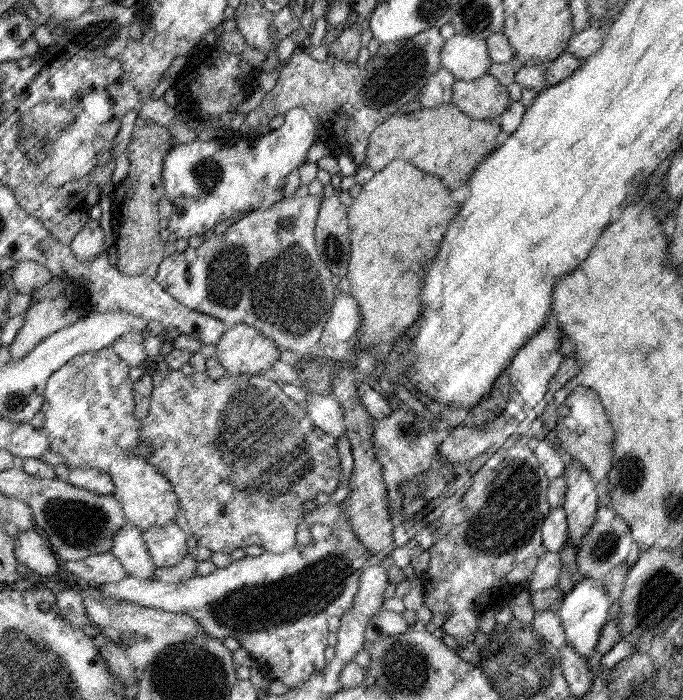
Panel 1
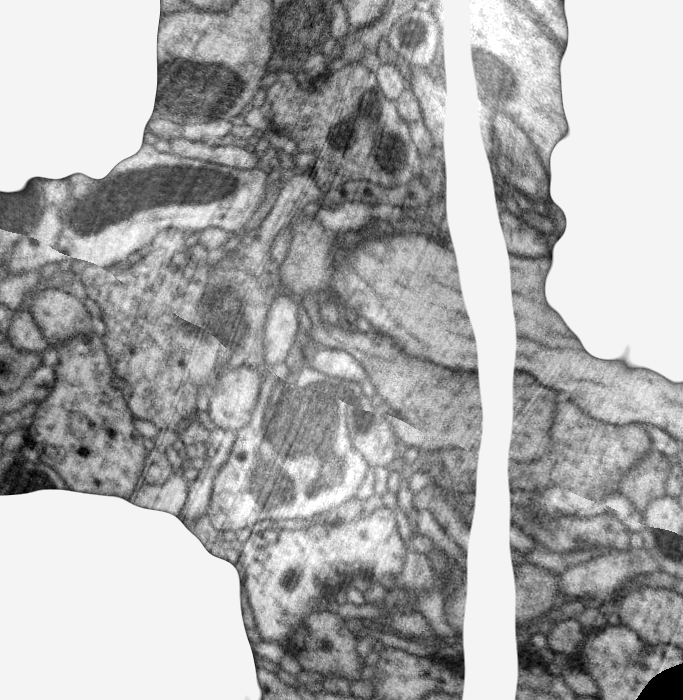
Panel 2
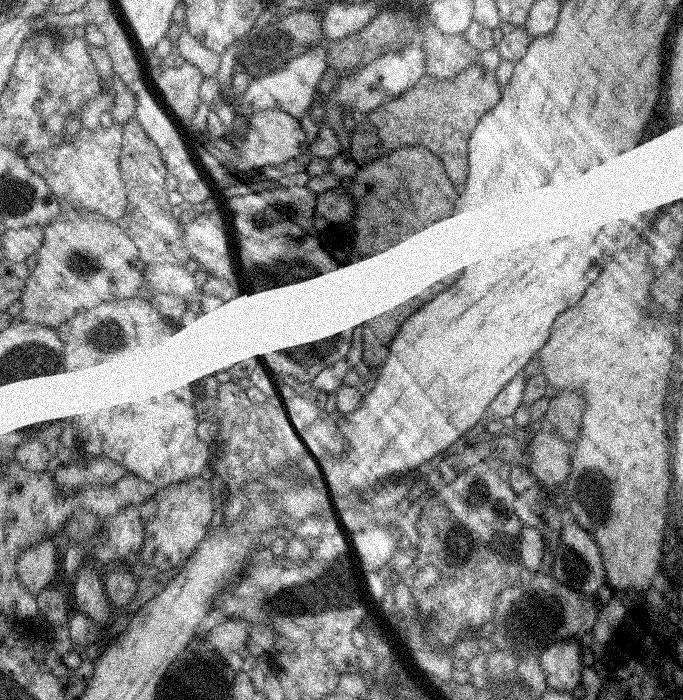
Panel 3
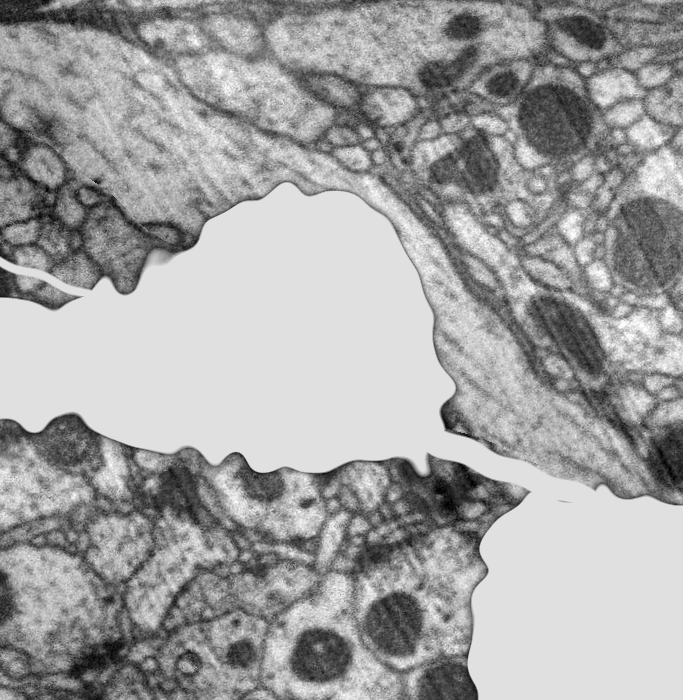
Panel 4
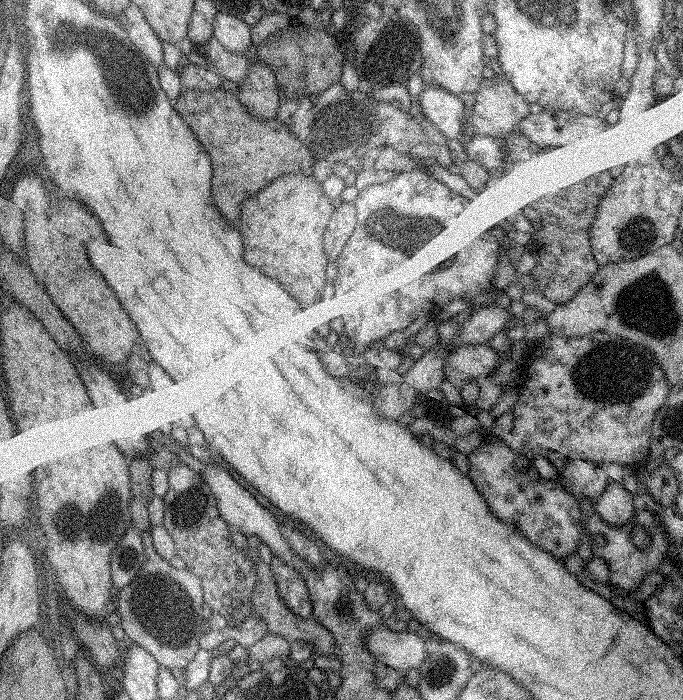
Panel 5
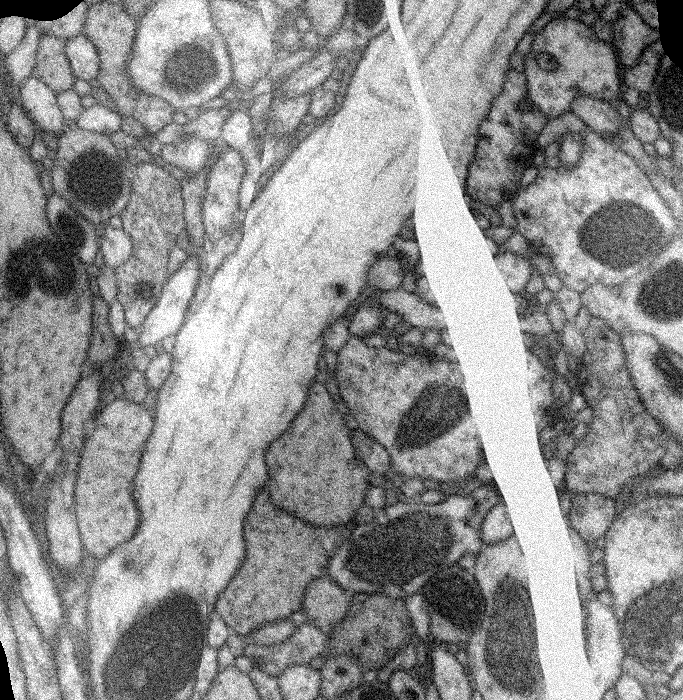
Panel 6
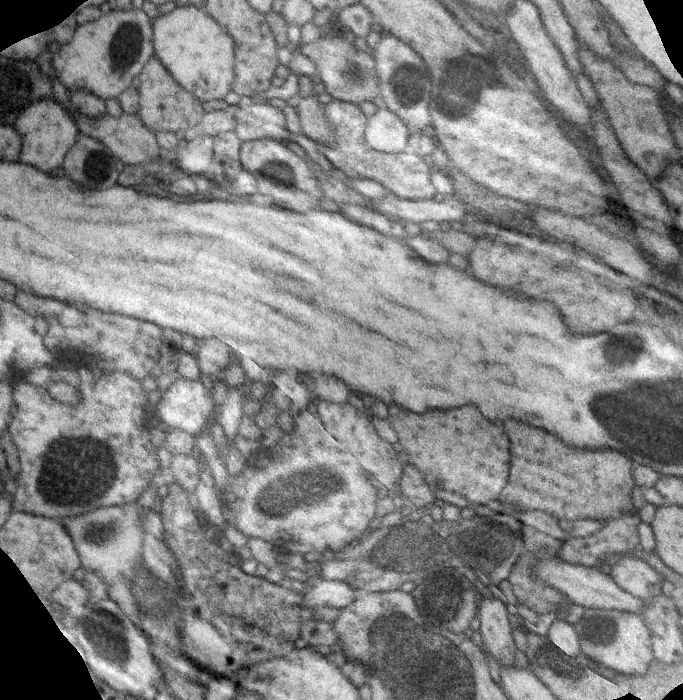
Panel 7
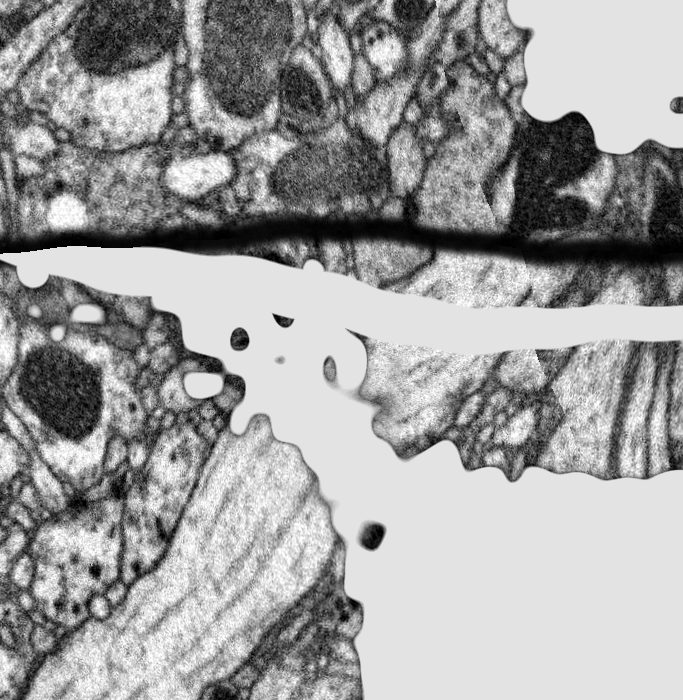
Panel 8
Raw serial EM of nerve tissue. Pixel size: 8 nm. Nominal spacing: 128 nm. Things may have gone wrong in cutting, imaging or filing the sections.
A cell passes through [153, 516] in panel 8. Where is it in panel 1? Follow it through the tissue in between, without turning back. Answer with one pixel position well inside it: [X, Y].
[166, 543]

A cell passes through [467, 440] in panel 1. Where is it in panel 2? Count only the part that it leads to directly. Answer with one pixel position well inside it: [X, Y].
[340, 217]

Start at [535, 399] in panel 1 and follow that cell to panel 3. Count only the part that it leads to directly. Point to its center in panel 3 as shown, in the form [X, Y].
[509, 398]

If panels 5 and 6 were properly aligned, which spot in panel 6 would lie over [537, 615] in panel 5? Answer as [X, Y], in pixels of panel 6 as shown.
[464, 29]

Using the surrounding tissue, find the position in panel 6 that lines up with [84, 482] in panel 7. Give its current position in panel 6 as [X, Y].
[635, 244]

